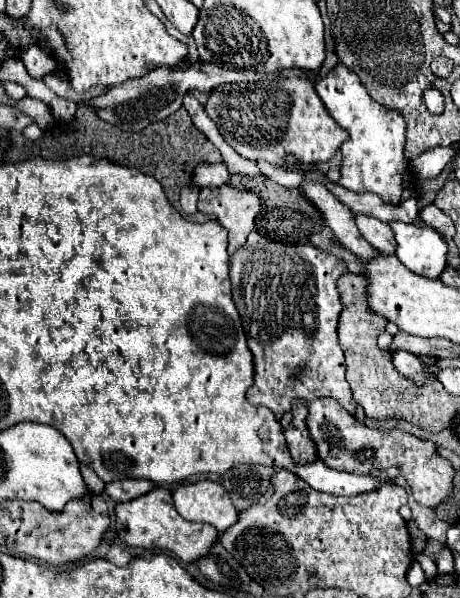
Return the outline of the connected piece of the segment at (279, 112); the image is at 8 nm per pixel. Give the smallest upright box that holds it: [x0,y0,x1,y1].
[205,77,349,169]

